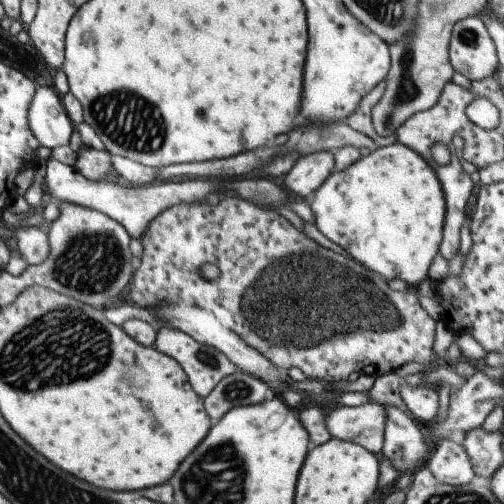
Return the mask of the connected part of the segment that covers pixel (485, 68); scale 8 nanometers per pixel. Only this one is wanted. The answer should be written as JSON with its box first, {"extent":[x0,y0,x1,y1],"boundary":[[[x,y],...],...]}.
{"extent":[448,17,499,82],"boundary":[[[479,17],[458,20],[448,40],[448,59],[452,70],[470,82],[494,76],[499,64],[496,48]]]}

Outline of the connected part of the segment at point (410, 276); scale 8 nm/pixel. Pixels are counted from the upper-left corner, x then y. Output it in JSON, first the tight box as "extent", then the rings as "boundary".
{"extent":[308,143,446,289],"boundary":[[[391,143],[377,147],[367,156],[359,157],[347,170],[335,171],[312,194],[308,205],[315,214],[315,227],[325,238],[343,246],[355,260],[385,278],[404,280],[415,289],[427,277],[429,264],[437,254],[442,239],[446,204],[439,176],[419,153],[408,146]]]}

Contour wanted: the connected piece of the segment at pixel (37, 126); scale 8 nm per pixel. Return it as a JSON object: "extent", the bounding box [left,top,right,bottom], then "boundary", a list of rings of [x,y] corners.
{"extent":[27,86,74,146],"boundary":[[[37,86],[27,114],[28,127],[40,146],[68,146],[74,128],[54,89]]]}

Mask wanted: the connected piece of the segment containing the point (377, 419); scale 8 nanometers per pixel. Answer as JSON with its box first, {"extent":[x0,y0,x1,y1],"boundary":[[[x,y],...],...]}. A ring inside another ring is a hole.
{"extent":[326,401,385,457],"boundary":[[[369,401],[356,407],[335,408],[326,414],[326,427],[333,438],[355,443],[379,457],[385,419],[384,406]]]}

